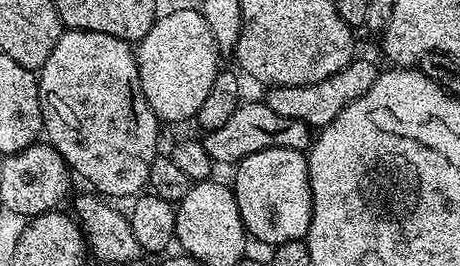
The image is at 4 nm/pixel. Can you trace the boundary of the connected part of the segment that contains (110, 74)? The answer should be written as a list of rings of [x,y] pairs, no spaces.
[[[67,29],[60,36],[60,40],[56,40],[56,48],[52,48],[52,56],[48,56],[48,60],[44,60],[37,79],[45,141],[49,142],[51,146],[54,146],[56,152],[60,152],[60,156],[66,161],[71,171],[73,171],[77,177],[79,174],[79,176],[90,185],[87,187],[89,187],[91,191],[97,192],[99,195],[105,196],[110,200],[118,200],[114,198],[126,197],[129,199],[131,196],[137,196],[143,193],[143,191],[147,189],[150,181],[152,160],[159,157],[160,154],[160,150],[158,150],[158,126],[160,127],[160,120],[152,112],[152,108],[148,104],[148,100],[142,91],[140,76],[138,75],[138,60],[131,43],[120,40],[116,36],[108,36],[107,34],[92,32],[91,30]]]

